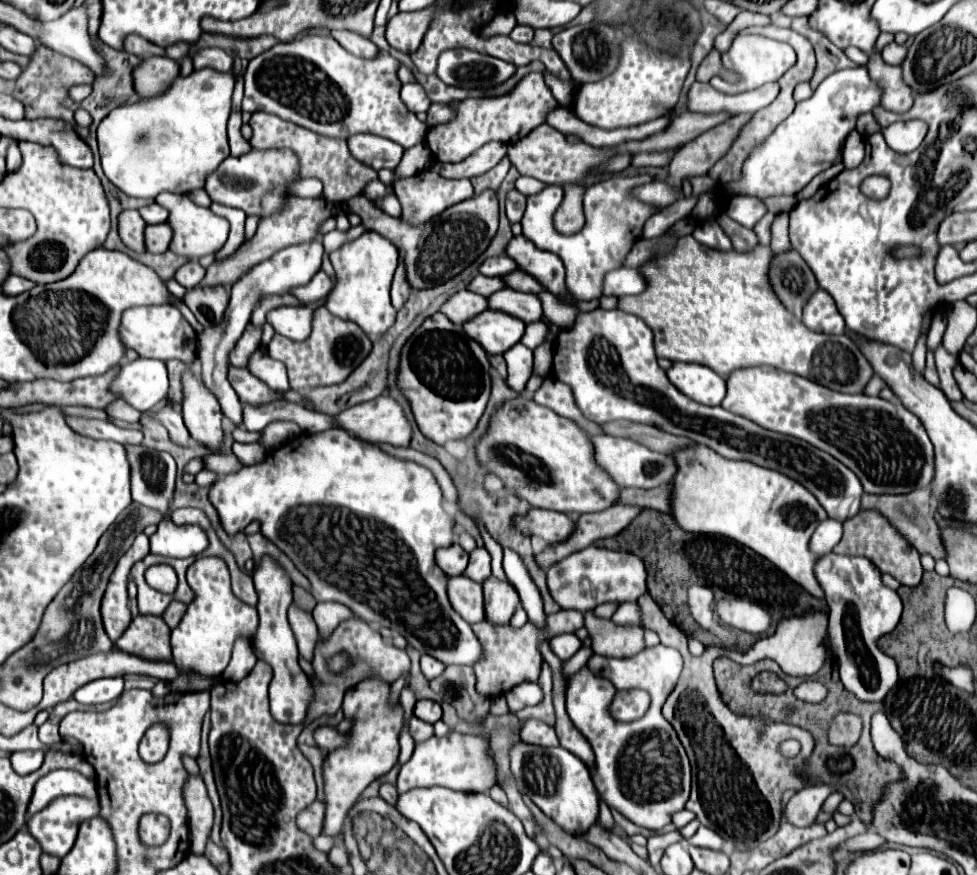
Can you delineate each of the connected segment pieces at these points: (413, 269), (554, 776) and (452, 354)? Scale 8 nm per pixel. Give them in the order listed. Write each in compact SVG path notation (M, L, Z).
M484 190L480 196L458 202L428 220L426 224L418 226L382 212L366 196L356 196L356 200L348 200L348 210L358 214L368 230L374 230L380 236L388 238L400 250L400 254L404 256L406 280L412 290L428 290L458 276L470 262L484 254L498 230L498 198L492 190Z
M514 742L510 748L510 770L516 780L516 788L526 794L548 818L552 818L564 832L580 834L588 830L598 818L598 792L590 778L586 764L562 746L542 748Z
M436 312L402 348L398 386L410 400L420 432L436 444L470 436L490 398L490 360L486 350L462 326Z

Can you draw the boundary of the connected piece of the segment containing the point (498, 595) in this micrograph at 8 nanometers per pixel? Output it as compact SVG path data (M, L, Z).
M490 576L484 580L484 606L488 612L488 622L492 624L508 624L520 598L516 596L516 588L506 582Z

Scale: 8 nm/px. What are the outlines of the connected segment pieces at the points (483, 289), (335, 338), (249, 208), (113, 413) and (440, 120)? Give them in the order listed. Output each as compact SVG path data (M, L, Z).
M478 274L468 284L468 290L476 292L476 294L482 294L482 296L492 296L494 292L504 290L504 288L506 288L506 282L502 278L488 278L488 276L482 276L482 274Z
M320 306L314 310L312 332L306 340L296 342L286 336L274 334L274 338L268 344L268 354L270 358L284 362L292 390L302 390L306 386L316 388L316 386L332 386L332 384L344 382L350 376L350 372L354 372L362 364L370 348L372 348L372 342L364 334L364 330L360 330L352 322L332 316L324 306Z
M252 150L244 156L228 156L216 172L206 178L206 192L212 202L242 208L246 214L268 216L268 212L276 212L280 204L284 204L284 196L288 196L288 182L298 178L296 172L296 156L288 150Z
M120 398L110 402L104 410L108 412L110 418L116 418L116 420L122 420L122 422L128 422L128 424L136 424L142 416L136 408L132 408L130 404L124 404L124 400L120 400Z
M434 102L428 108L428 124L436 126L436 124L448 124L456 118L456 108L452 108L452 104L442 104L442 102Z

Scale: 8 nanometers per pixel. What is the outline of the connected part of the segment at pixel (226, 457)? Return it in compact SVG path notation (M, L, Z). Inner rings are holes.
M210 454L210 456L204 456L204 462L206 462L206 468L214 470L218 476L234 474L244 466L234 454Z

